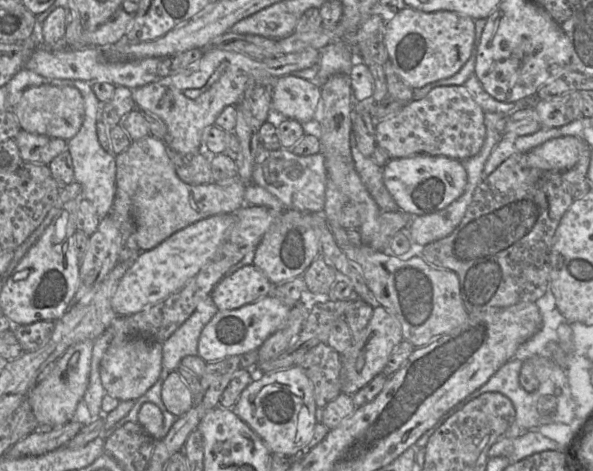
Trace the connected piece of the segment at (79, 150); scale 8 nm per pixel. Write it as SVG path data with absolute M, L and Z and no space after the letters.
M63 79L54 86L69 86L76 88L82 95L85 105L84 120L78 133L67 140L67 151L70 153L75 182L81 185L83 198L87 199L96 209L99 219L111 212L116 195L116 160L115 154L107 153L100 145L96 132L98 110L101 102L95 96L91 85L82 80Z

